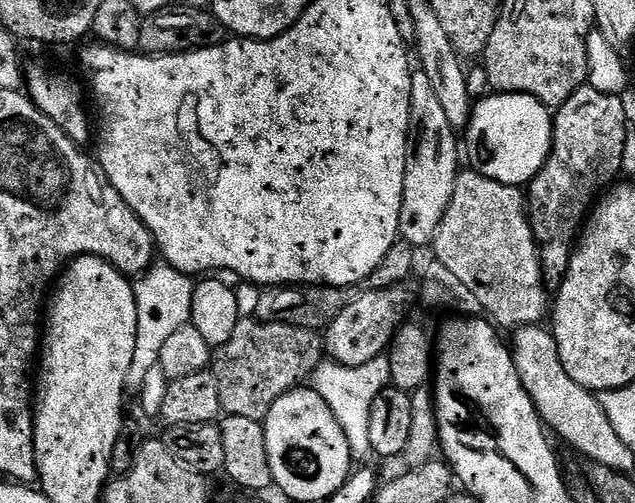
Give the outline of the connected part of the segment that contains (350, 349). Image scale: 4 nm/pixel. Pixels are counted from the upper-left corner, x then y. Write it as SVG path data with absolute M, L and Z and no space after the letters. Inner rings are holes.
M401 285L385 291L361 290L361 295L357 294L344 312L326 328L323 340L331 362L357 367L381 358L391 347L396 330L409 318L408 306L412 303L412 295L408 289Z

